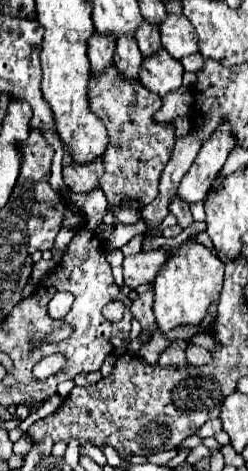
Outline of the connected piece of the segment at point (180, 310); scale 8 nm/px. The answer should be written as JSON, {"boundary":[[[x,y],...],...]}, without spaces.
{"boundary":[[[192,239],[190,243],[174,249],[154,279],[154,315],[158,329],[166,333],[182,323],[198,325],[208,315],[208,307],[220,299],[222,283],[224,263],[220,257],[216,257],[216,253],[200,243],[194,243]]]}

